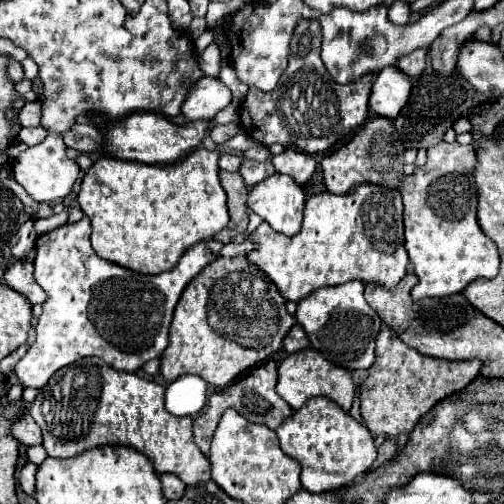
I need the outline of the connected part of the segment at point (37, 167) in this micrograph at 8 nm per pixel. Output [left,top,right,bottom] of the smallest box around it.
[13,132,79,202]

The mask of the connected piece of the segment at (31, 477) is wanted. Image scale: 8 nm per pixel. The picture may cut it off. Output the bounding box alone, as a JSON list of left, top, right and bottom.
[19,462,37,496]

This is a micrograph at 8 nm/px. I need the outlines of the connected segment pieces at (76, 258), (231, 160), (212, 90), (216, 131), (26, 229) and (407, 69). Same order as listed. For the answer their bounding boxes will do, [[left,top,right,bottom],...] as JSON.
[[15,216,215,388],[219,154,241,172],[181,76,231,120],[211,124,239,144],[9,220,35,258],[397,48,427,76]]

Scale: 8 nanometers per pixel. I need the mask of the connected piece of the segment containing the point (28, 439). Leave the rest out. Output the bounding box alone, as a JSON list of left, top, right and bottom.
[11,410,41,446]

